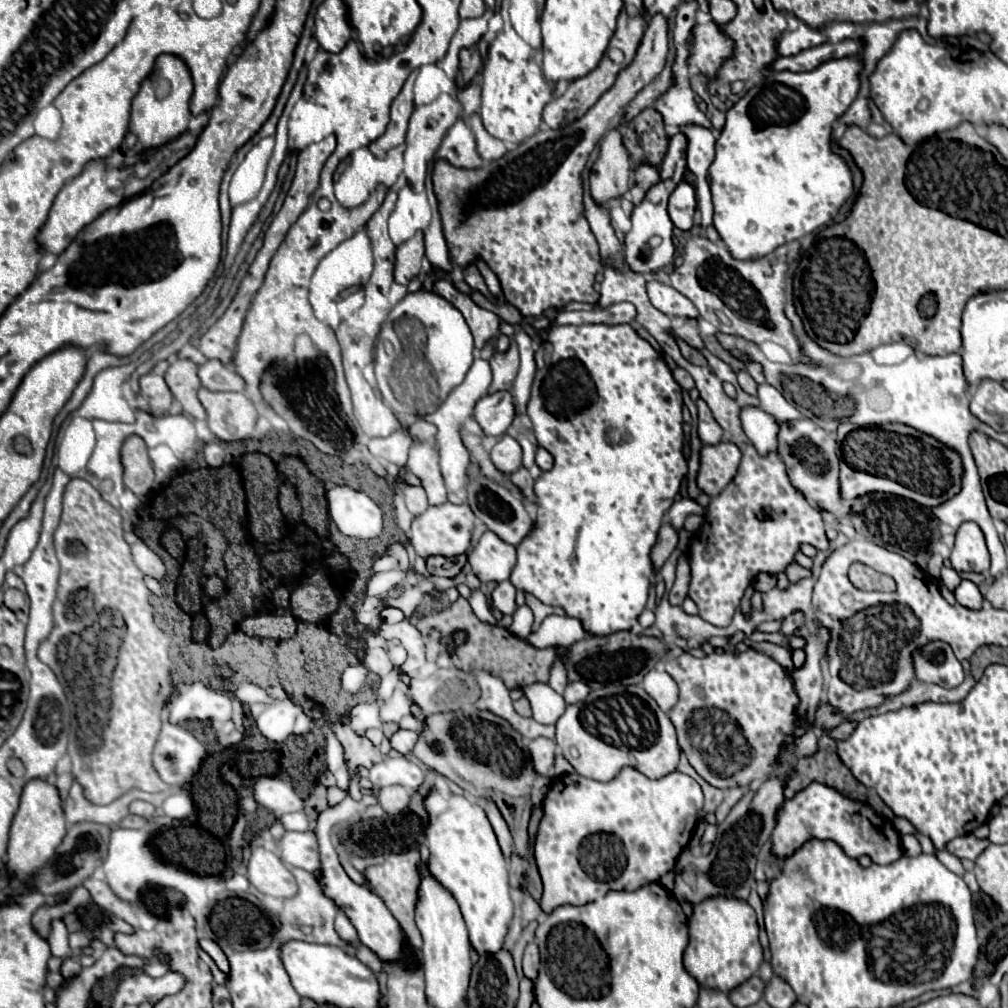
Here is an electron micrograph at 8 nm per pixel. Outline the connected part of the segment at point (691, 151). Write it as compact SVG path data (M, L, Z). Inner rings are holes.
M683 125L677 131L687 137L687 167L697 175L701 191L701 187L709 187L707 173L715 159L715 137L701 125Z

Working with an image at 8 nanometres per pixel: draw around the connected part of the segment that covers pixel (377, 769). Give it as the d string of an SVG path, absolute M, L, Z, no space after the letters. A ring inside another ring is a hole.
M385 757L369 771L369 779L373 785L403 785L409 789L417 789L423 783L423 771L417 763L405 757Z

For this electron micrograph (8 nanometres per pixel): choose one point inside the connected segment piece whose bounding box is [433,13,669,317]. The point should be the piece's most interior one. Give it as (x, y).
(523, 215)

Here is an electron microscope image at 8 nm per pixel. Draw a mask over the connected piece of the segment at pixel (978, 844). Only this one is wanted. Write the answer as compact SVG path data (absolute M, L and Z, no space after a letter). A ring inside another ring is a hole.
M967 833L967 835L951 839L945 849L949 853L953 853L955 857L959 857L959 859L971 859L971 861L975 861L977 855L987 847L987 843L989 841L981 841L973 833Z

